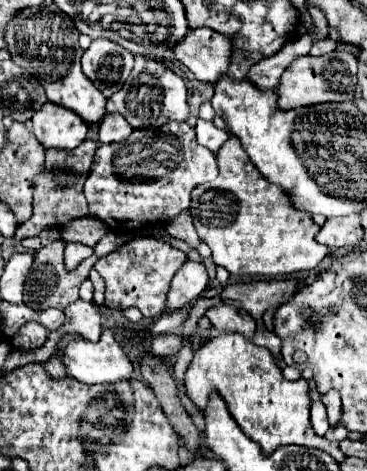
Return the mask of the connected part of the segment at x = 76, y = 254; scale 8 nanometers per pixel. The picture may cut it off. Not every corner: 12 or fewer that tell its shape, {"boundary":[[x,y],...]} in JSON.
{"boundary":[[66,244],[64,264],[74,270],[94,250],[84,244]]}

